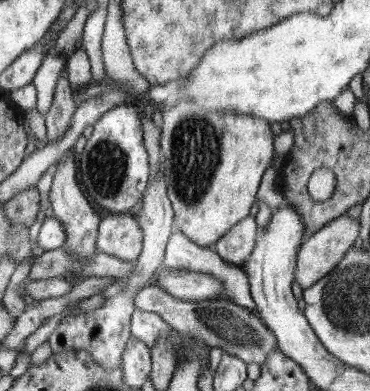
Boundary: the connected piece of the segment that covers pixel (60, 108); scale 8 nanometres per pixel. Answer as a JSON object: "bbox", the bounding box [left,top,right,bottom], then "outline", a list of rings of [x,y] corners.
{"bbox":[45,67,77,143],"outline":[[[63,67],[53,91],[53,103],[49,105],[49,111],[45,113],[45,131],[47,131],[49,143],[63,139],[63,135],[69,131],[69,121],[75,109],[77,105],[73,103],[73,91],[69,89],[67,67]]]}

